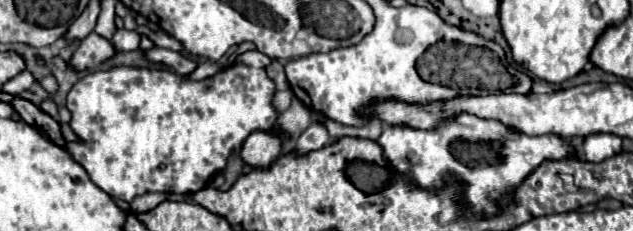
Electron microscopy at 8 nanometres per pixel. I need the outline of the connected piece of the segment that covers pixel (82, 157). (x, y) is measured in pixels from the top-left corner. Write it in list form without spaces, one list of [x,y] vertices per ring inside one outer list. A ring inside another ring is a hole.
[[[235,64],[211,78],[205,80],[185,80],[183,76],[175,74],[175,72],[167,72],[167,70],[155,70],[155,68],[113,68],[113,70],[99,70],[93,74],[87,74],[85,78],[81,78],[73,90],[67,96],[67,108],[71,110],[71,120],[69,125],[71,130],[75,132],[77,138],[81,138],[83,142],[67,142],[65,148],[69,150],[69,154],[89,172],[91,180],[109,196],[119,198],[119,200],[127,200],[131,202],[135,196],[141,196],[145,192],[175,192],[175,194],[187,194],[187,192],[197,192],[201,188],[205,188],[209,184],[209,178],[223,170],[227,164],[227,158],[231,152],[239,152],[243,140],[255,132],[255,130],[271,130],[271,128],[279,128],[277,126],[277,110],[273,108],[271,100],[273,100],[273,92],[275,92],[275,84],[273,80],[265,74],[263,68],[249,68],[243,64]]]

